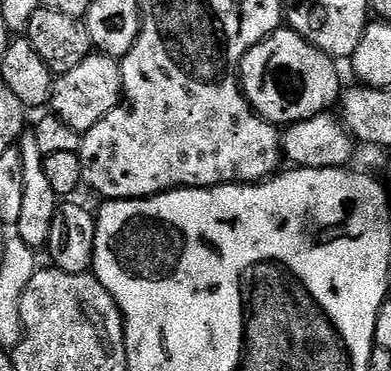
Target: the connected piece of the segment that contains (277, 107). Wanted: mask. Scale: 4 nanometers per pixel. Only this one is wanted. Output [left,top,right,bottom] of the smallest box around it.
[240,29,344,125]

